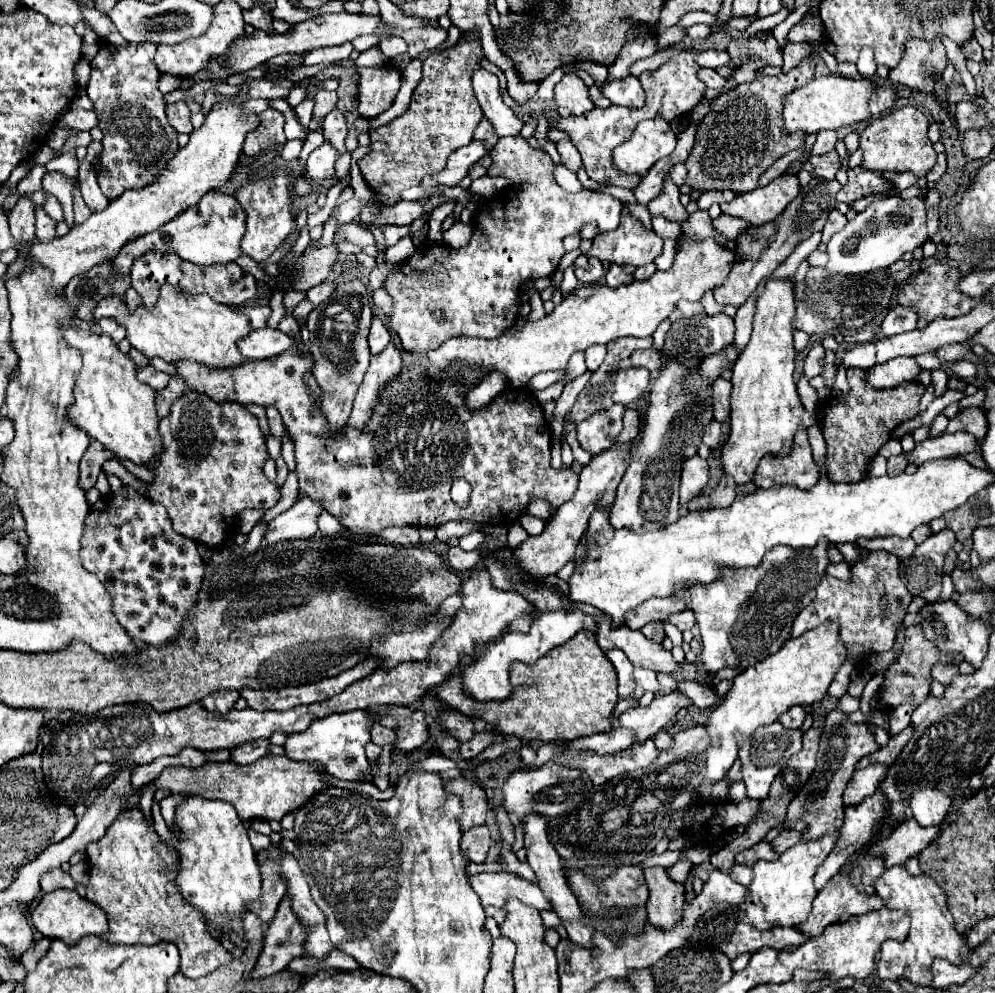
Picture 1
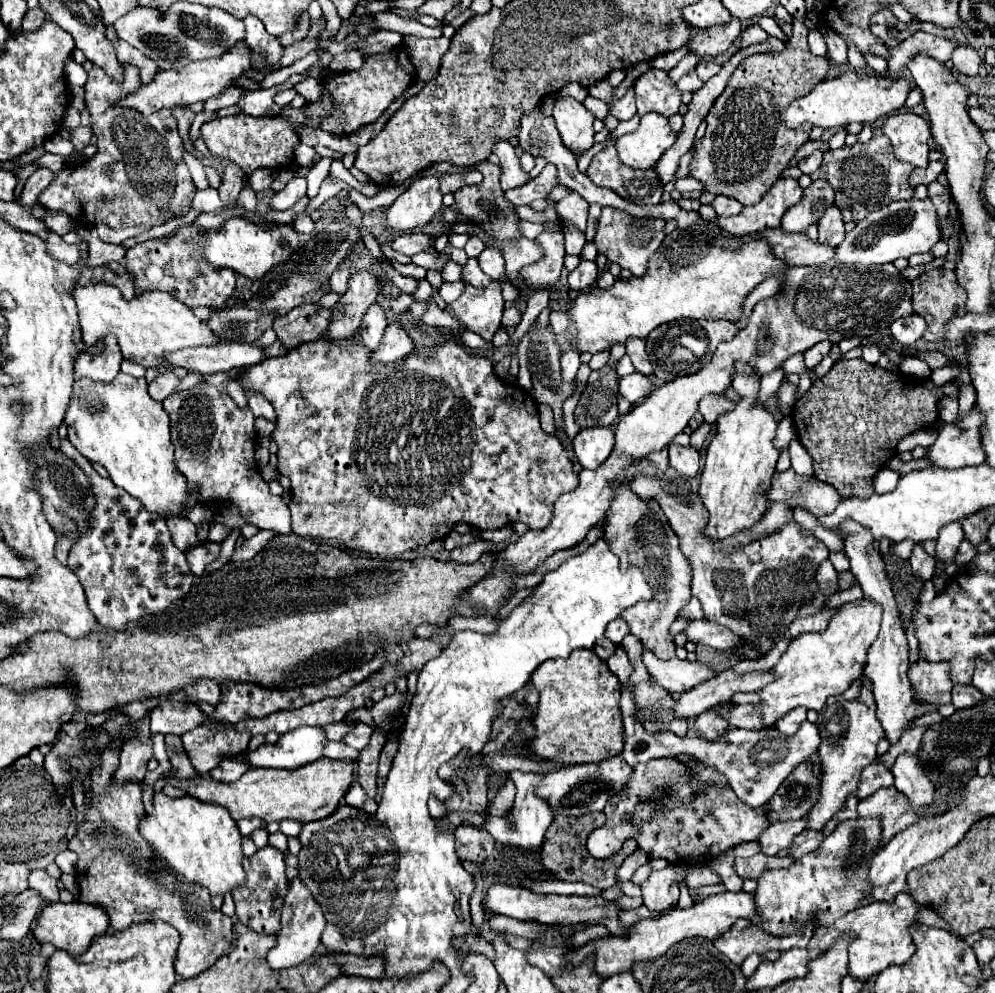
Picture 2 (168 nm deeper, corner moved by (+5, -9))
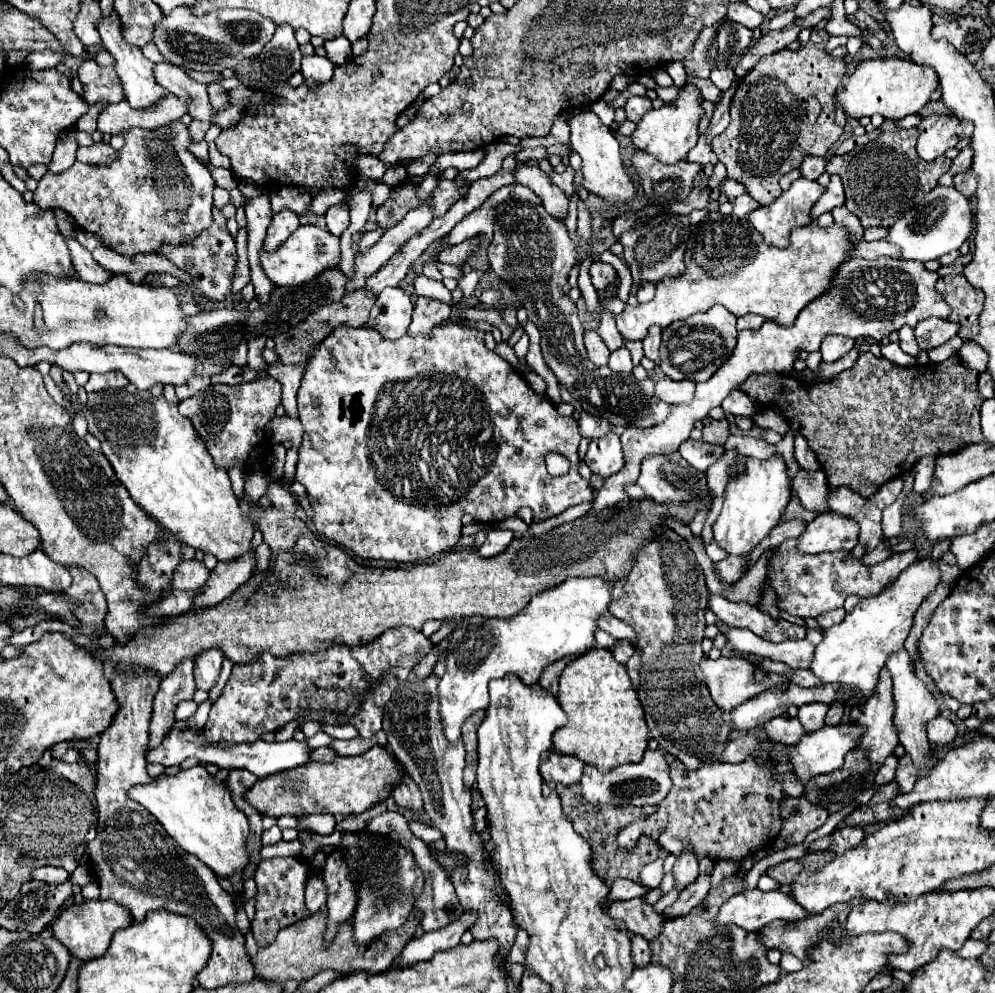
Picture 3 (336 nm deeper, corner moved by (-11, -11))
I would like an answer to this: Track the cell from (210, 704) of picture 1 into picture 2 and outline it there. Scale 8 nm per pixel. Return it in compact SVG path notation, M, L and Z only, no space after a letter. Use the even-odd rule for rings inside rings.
M198 679L188 687L184 687L184 693L194 695L200 701L206 701L210 705L216 705L216 701L220 699L220 685L214 679Z

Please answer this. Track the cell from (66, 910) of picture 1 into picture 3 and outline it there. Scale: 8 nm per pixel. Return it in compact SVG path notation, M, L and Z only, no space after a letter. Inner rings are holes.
M84 901L80 905L68 905L66 909L62 909L56 917L56 921L52 923L54 929L54 937L78 959L82 961L90 961L94 957L102 957L110 945L110 939L114 935L114 931L124 929L132 923L130 913L120 907L114 901Z

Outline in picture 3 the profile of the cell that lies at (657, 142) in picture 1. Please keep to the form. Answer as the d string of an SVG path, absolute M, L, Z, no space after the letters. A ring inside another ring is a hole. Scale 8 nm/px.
M686 85L686 89L678 95L676 105L668 107L662 105L660 109L648 111L640 123L636 125L636 131L632 133L632 143L636 149L650 153L656 161L660 163L676 163L686 159L688 151L696 145L698 141L698 121L704 115L700 107L700 93L694 85Z

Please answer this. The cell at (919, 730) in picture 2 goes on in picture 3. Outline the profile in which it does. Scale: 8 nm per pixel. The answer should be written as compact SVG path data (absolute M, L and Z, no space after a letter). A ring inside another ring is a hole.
M936 717L928 721L928 739L932 745L948 747L956 739L956 725L946 717Z

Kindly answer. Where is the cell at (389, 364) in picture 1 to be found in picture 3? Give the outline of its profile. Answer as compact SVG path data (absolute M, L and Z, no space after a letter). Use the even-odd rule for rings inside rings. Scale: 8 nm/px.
M418 297L412 313L412 323L408 327L408 335L428 337L434 327L446 325L448 321L450 321L450 305L440 303L432 297Z

